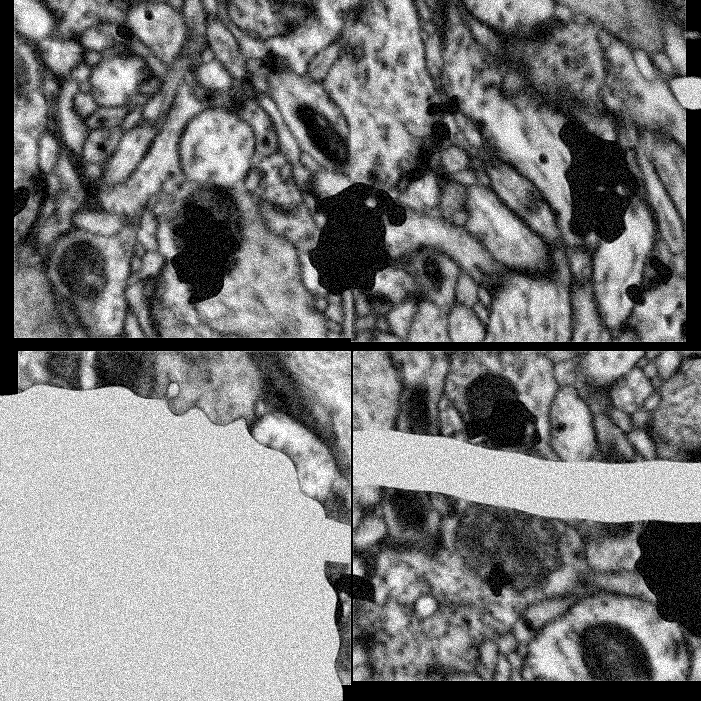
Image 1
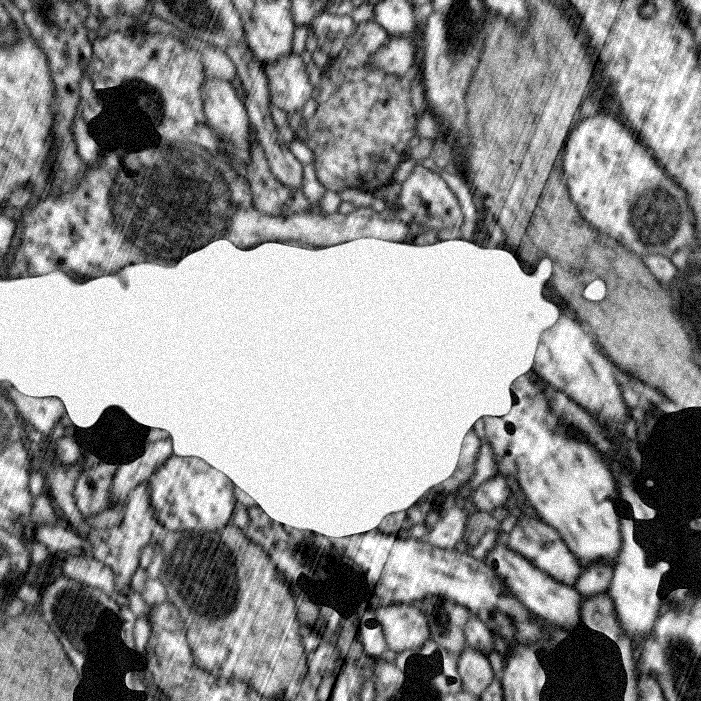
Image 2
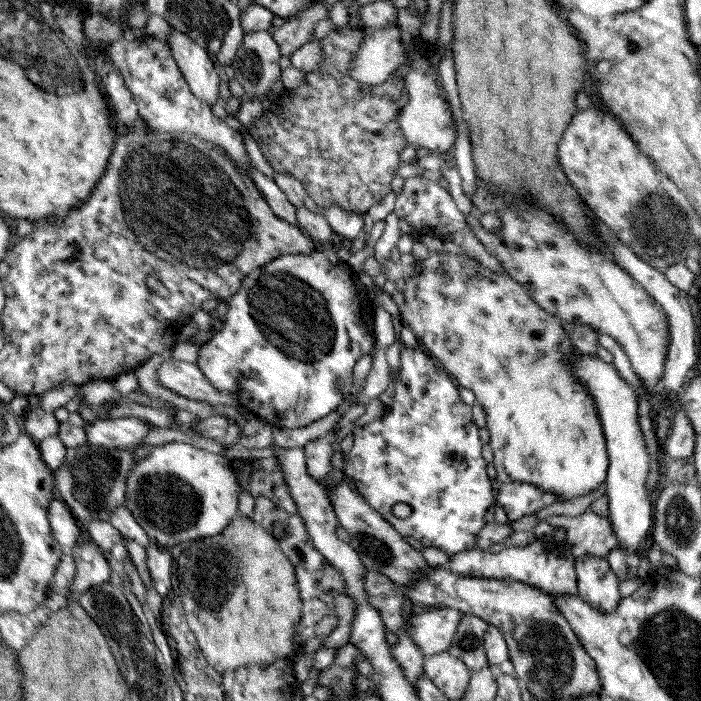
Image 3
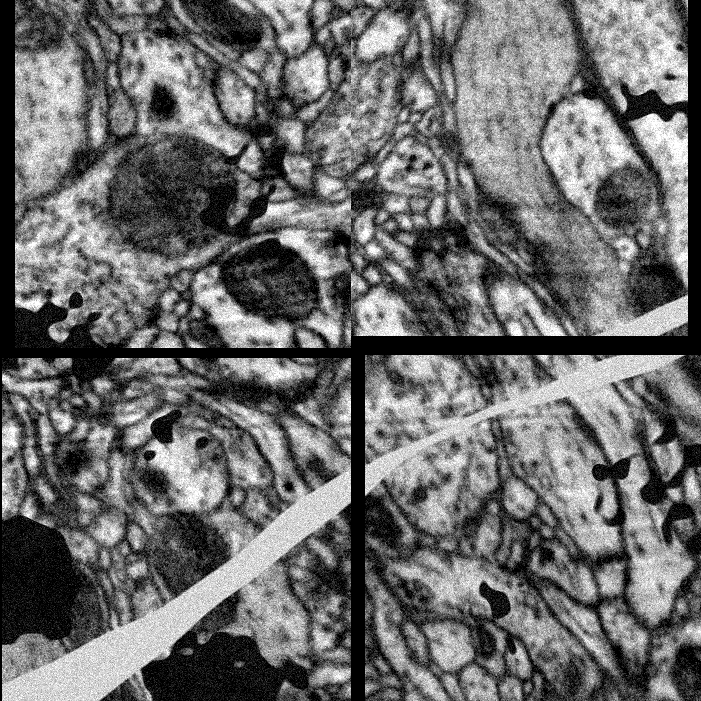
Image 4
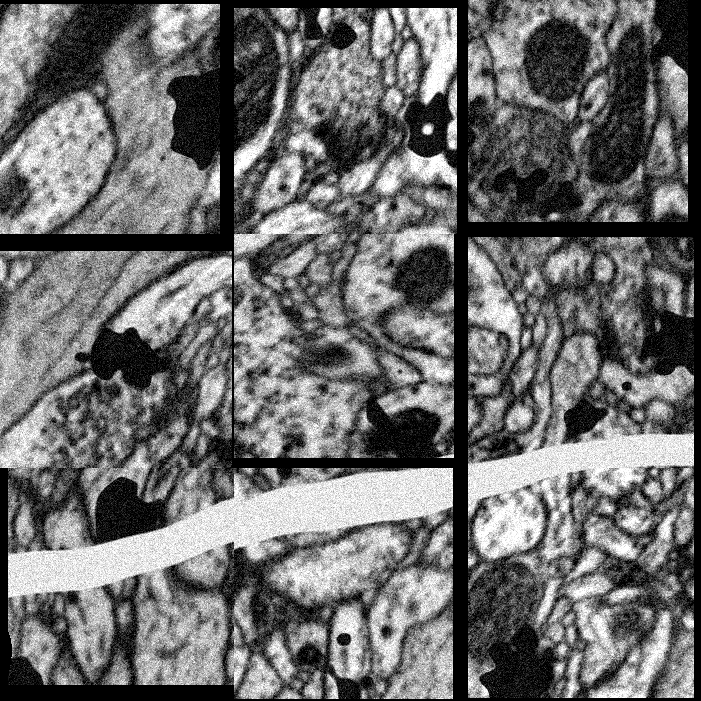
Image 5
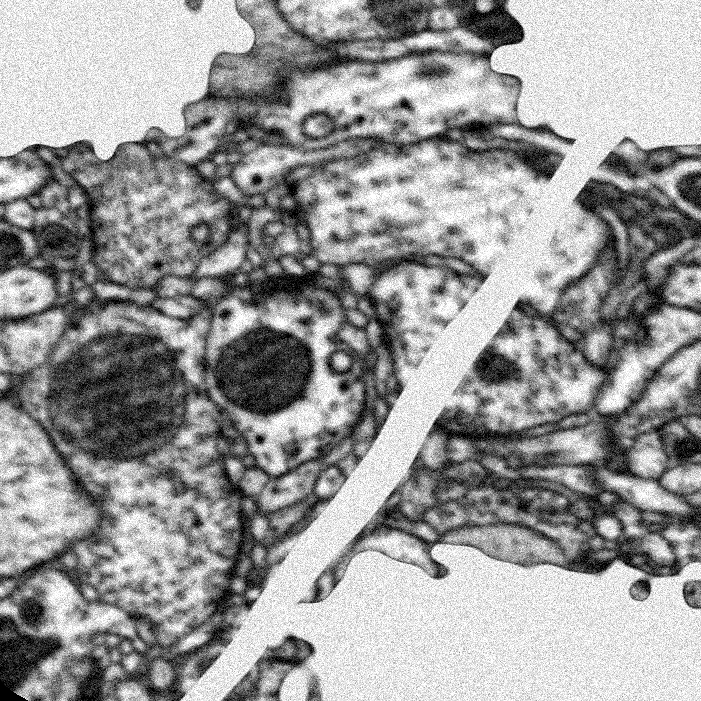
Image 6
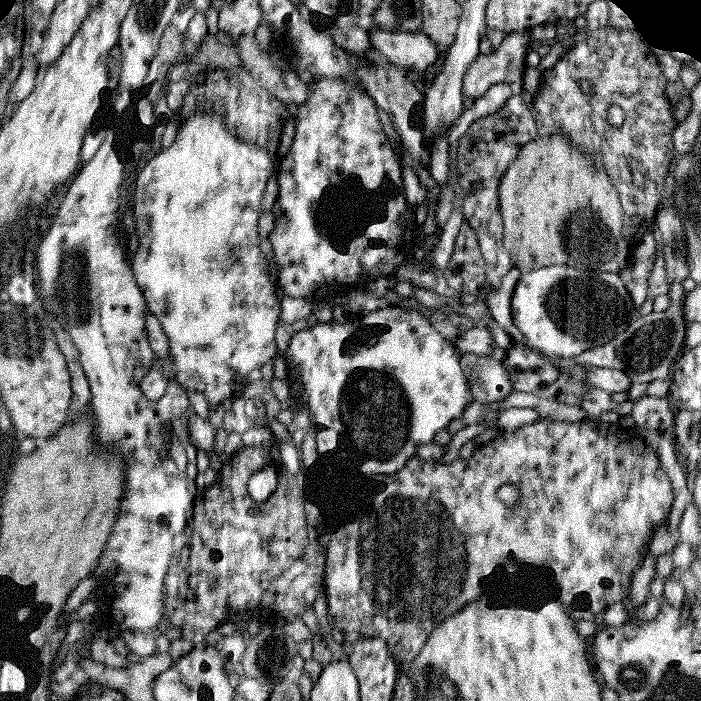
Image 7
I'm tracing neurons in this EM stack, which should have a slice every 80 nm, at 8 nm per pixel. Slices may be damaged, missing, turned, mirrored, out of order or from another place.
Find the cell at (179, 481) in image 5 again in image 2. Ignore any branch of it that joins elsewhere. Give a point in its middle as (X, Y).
(559, 605)

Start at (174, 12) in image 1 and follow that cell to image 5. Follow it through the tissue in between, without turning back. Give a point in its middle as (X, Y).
(578, 361)

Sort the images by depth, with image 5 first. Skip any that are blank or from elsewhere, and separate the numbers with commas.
5, 1, 2, 4, 3, 6, 7

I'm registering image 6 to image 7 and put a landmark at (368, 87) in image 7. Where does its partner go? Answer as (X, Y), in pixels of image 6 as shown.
(611, 413)

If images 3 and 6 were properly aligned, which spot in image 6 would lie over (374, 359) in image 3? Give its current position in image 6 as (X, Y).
(339, 316)

